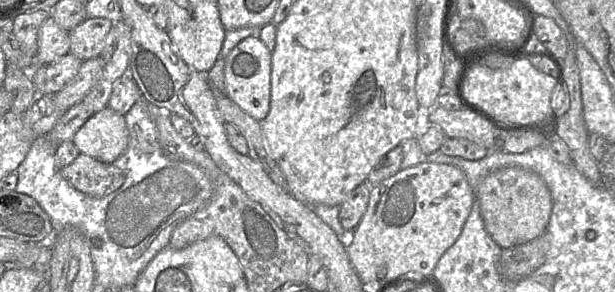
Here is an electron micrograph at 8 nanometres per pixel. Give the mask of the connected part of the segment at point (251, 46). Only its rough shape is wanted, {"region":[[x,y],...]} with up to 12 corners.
{"region":[[248,36],[224,59],[225,95],[257,121],[270,109],[271,54]]}

